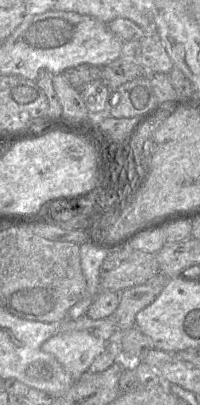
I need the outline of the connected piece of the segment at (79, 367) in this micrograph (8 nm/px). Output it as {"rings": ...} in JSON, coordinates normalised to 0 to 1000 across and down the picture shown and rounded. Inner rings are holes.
{"rings":[[[285,817],[210,849],[210,864],[260,874],[365,928],[435,919],[470,886],[530,857],[530,844],[425,817]]]}

